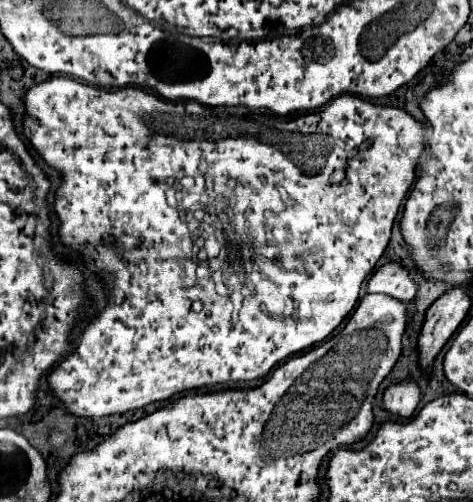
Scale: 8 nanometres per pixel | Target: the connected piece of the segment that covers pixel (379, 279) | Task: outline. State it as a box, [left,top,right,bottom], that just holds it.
[366,262,416,302]

